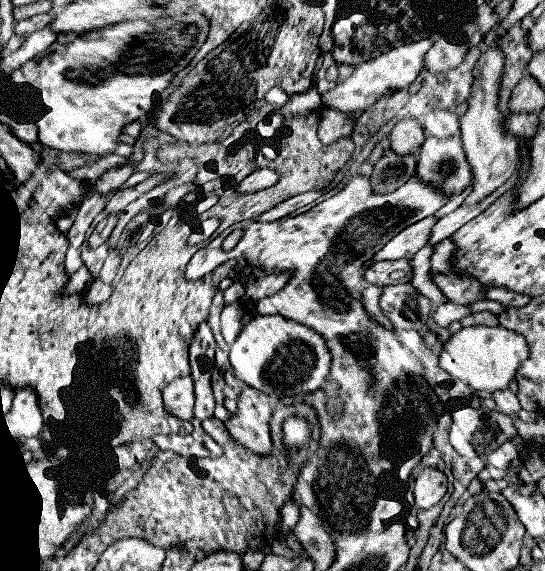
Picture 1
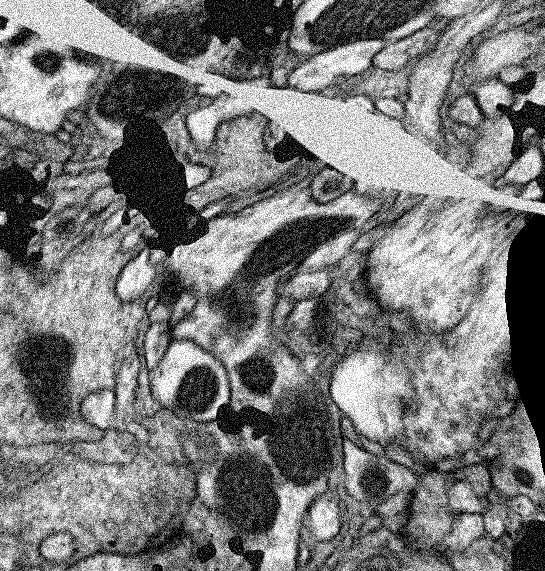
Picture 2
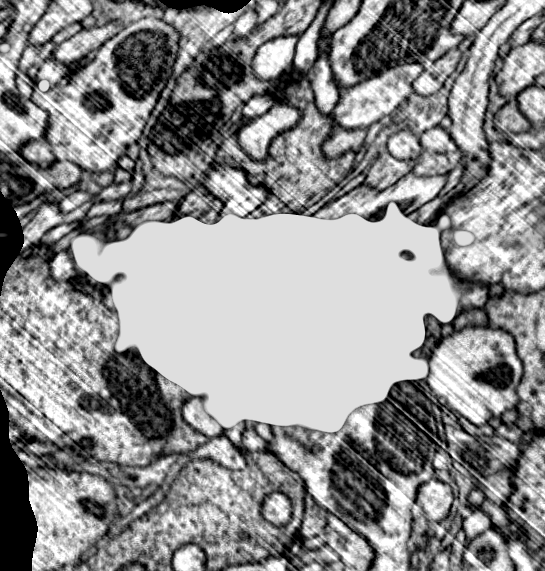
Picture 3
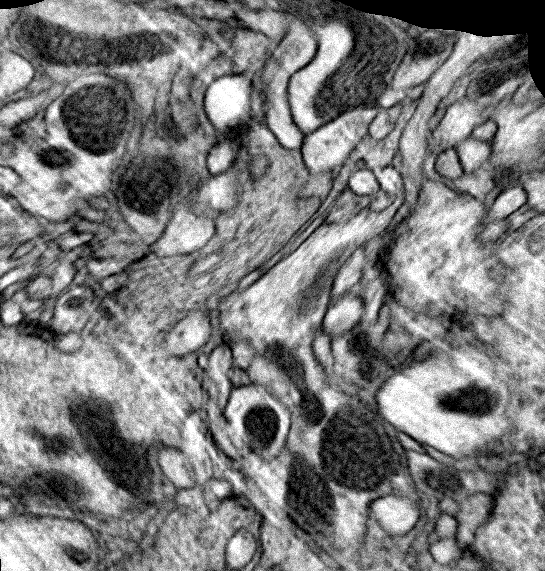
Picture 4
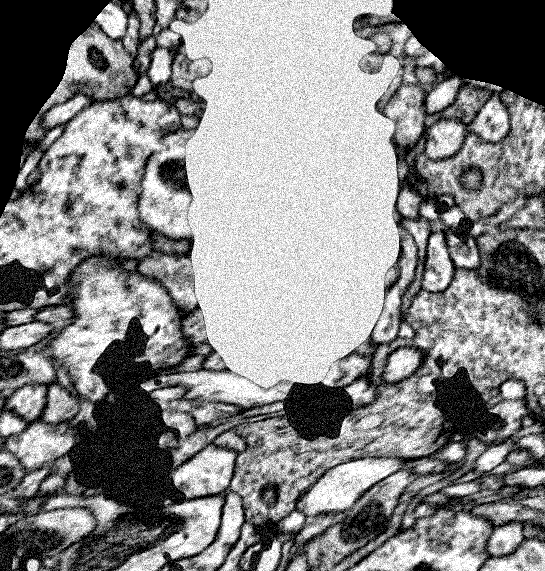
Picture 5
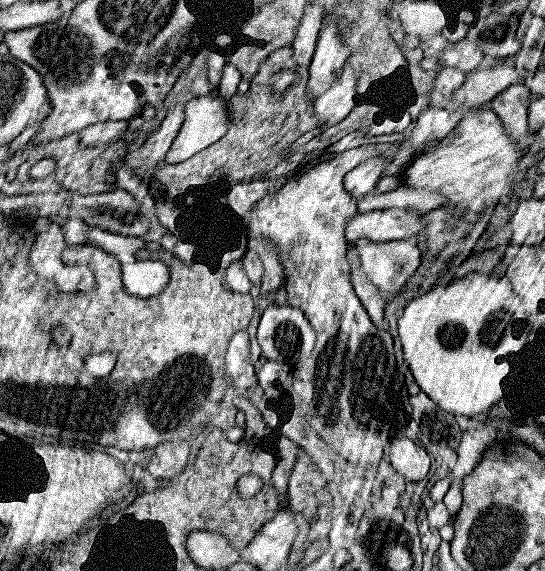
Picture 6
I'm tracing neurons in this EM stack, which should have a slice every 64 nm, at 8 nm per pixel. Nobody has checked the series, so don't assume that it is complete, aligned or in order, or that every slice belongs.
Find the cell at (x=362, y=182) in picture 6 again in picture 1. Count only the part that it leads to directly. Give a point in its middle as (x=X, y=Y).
(x=415, y=237)

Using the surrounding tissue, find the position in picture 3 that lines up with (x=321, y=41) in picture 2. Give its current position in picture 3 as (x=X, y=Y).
(x=363, y=68)

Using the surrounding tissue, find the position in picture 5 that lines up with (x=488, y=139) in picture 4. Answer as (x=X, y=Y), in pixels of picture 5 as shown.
(x=7, y=417)

